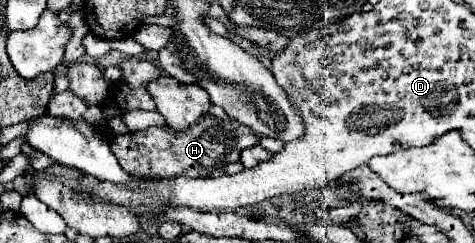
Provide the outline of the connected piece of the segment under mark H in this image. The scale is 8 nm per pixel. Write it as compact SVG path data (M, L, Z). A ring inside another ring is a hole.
M204 114L198 122L188 126L188 130L172 130L168 126L150 126L140 132L128 132L114 138L110 144L114 156L120 166L134 174L146 178L206 178L212 170L224 168L230 162L240 160L240 152L244 148L252 148L260 142L260 136L252 132L252 128L236 122L222 120L212 114Z

